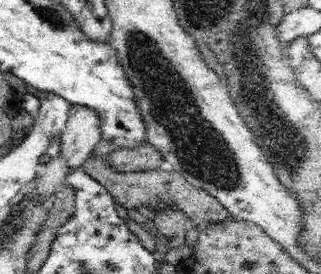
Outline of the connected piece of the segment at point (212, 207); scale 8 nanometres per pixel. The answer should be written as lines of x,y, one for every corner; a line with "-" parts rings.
94,154
88,157
81,167
94,180
98,181
113,196
115,202
118,202
124,208
141,210
180,210
184,211
189,219
189,226
197,227
198,230
212,226
214,224
224,224
228,220
234,220
234,217
228,215
222,203
208,194
204,189
196,188
191,182
188,182
183,174
176,170
169,172
154,169
144,170
144,172
120,172
113,168
107,161
107,157
96,159

